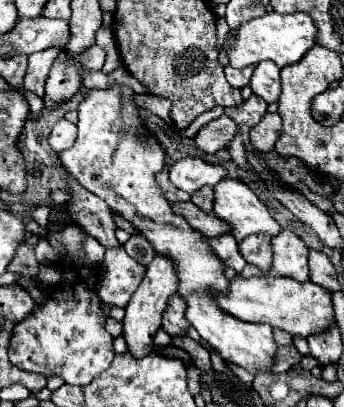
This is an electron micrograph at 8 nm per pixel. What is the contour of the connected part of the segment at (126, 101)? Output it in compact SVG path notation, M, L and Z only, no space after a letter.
M120 85L108 89L90 89L78 107L76 143L74 147L58 153L62 165L70 175L74 175L74 179L78 179L82 187L104 199L112 211L118 211L126 221L140 229L156 253L168 255L174 261L180 277L178 293L188 303L186 319L204 341L218 349L222 359L244 367L252 375L262 371L276 375L272 373L272 367L276 363L278 343L274 341L272 327L238 321L216 307L212 297L206 295L206 291L212 287L228 287L224 265L214 255L206 239L198 235L198 231L194 231L180 215L172 213L168 201L164 199L154 173L162 171L166 165L166 153L158 143L154 143L154 139L142 137L146 129L138 117L138 107L134 105L132 95L132 89Z

